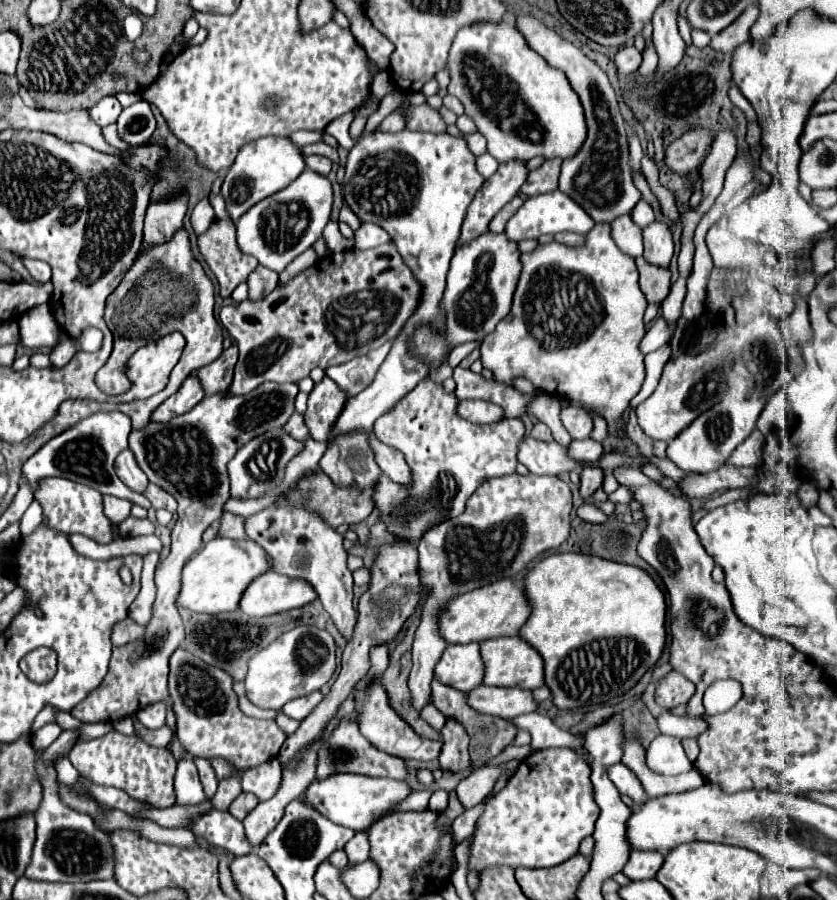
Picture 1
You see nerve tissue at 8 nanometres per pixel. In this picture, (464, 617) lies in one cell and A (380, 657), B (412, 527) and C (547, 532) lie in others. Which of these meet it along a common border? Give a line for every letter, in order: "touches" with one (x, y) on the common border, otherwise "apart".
A: apart
B: apart
C: touches (463, 593)

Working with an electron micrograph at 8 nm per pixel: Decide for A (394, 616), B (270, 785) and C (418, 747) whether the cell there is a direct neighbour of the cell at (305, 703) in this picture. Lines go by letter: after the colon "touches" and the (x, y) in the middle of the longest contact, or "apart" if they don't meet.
A: touches (313, 709)
B: apart
C: apart

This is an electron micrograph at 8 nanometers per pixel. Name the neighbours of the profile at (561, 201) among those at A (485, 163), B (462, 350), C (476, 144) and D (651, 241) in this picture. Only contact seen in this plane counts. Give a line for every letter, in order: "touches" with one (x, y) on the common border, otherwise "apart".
A: apart
B: apart
C: apart
D: apart

